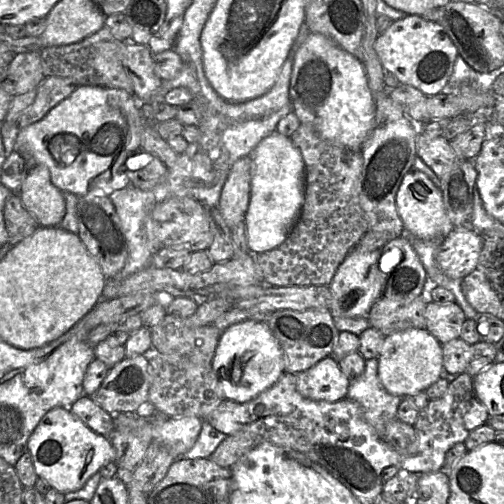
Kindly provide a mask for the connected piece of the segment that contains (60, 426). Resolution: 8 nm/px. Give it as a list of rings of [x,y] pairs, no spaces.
[[[54,407],[41,418],[29,438],[28,451],[38,477],[63,494],[81,489],[105,463],[116,458],[110,437],[93,431],[69,407]]]

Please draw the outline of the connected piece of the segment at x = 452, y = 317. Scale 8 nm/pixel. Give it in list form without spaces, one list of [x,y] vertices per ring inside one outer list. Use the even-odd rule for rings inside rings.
[[[454,301],[450,303],[427,303],[425,312],[426,330],[442,345],[459,338],[466,316]]]

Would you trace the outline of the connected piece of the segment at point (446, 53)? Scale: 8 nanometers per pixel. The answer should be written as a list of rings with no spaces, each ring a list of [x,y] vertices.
[[[407,14],[392,21],[377,37],[375,51],[383,68],[394,75],[400,84],[413,86],[426,96],[438,95],[447,88],[459,55],[457,47],[440,23],[416,14]]]

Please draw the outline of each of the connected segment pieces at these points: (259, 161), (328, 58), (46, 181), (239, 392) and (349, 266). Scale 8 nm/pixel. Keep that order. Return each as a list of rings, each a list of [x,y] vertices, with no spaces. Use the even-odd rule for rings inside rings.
[[[277,131],[262,139],[249,156],[252,178],[245,223],[249,249],[258,254],[280,246],[297,221],[304,203],[305,164],[292,139]]]
[[[309,33],[298,49],[290,81],[293,112],[325,140],[361,149],[375,124],[375,101],[362,62],[320,33]]]
[[[36,163],[30,169],[18,195],[40,226],[56,227],[65,215],[64,195],[52,183],[49,169],[44,164]]]
[[[244,321],[220,334],[212,368],[226,400],[244,403],[271,387],[285,372],[281,348],[266,321]]]
[[[358,244],[347,254],[329,284],[332,294],[330,312],[333,317],[367,317],[371,307],[384,296],[389,276],[380,267],[382,254],[383,248],[365,250]]]

